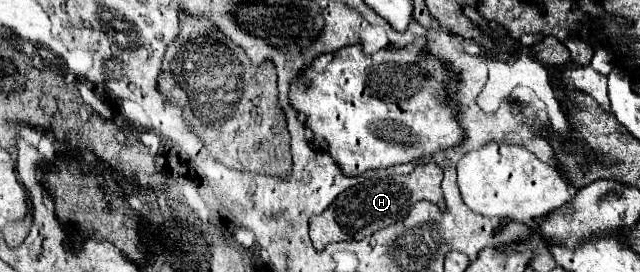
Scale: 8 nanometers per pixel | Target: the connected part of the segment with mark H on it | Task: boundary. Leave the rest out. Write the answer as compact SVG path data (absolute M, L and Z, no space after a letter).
M428 162L414 168L408 176L392 176L392 178L378 178L378 180L364 180L358 186L348 188L342 192L328 210L324 210L320 216L314 216L310 220L310 240L316 250L324 250L328 244L334 242L356 242L362 240L386 226L392 226L400 222L400 214L406 216L410 208L416 204L416 200L430 200L436 202L440 208L442 204L442 170L438 164Z

